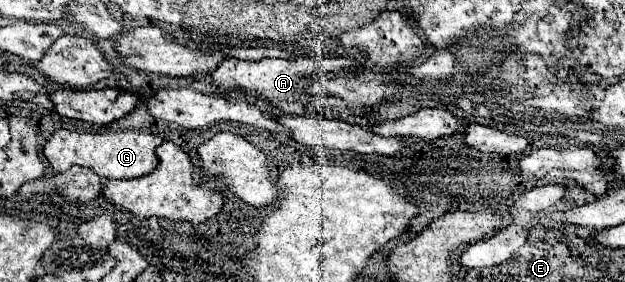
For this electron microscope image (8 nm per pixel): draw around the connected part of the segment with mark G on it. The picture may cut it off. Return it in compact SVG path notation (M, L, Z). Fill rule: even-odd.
M56 130L44 144L44 156L56 172L64 172L70 166L88 166L100 178L138 178L152 172L158 166L156 146L162 144L160 136L148 132L106 132L88 134L72 130Z

